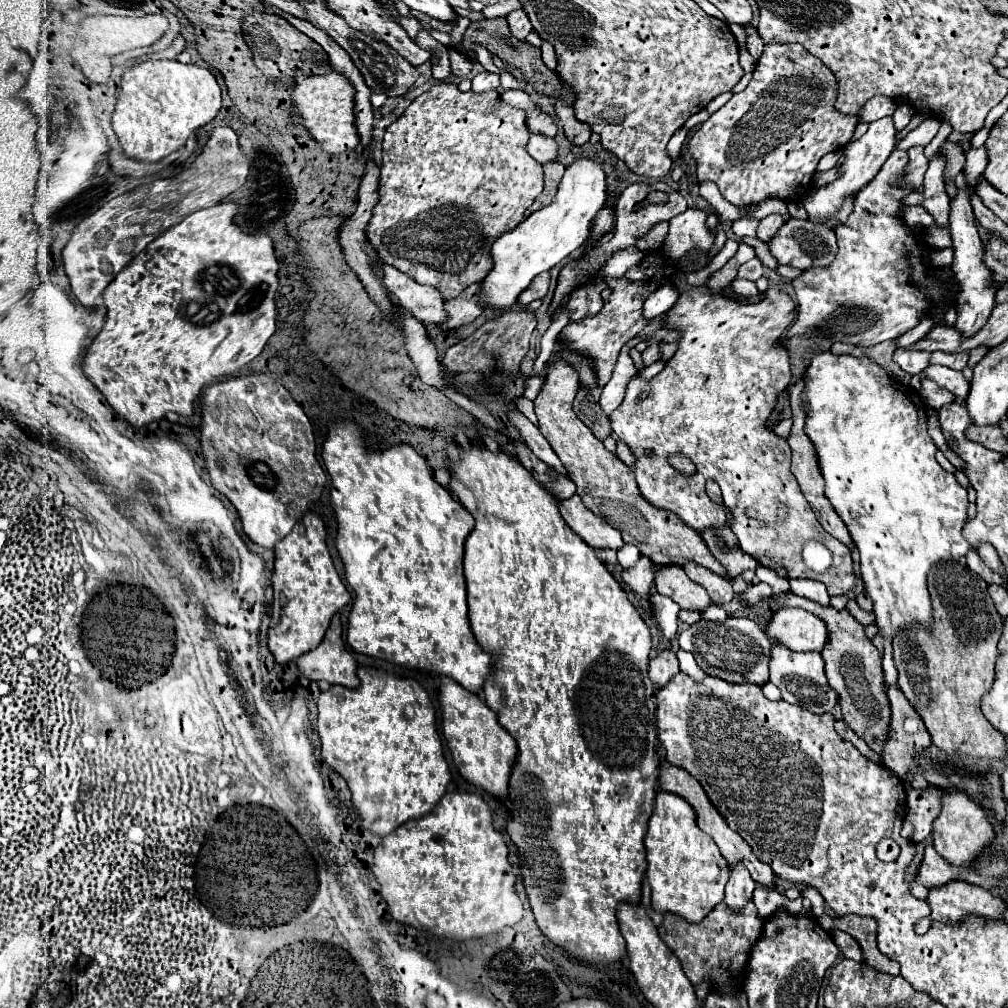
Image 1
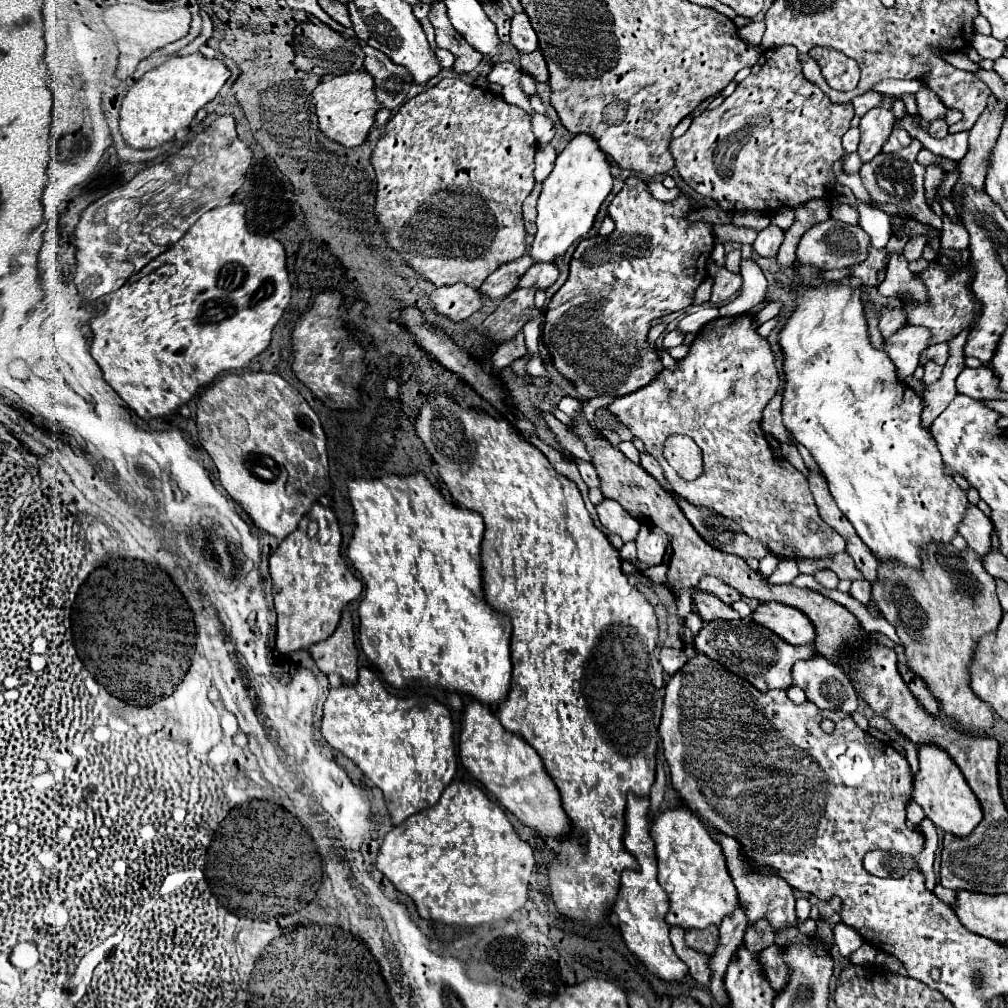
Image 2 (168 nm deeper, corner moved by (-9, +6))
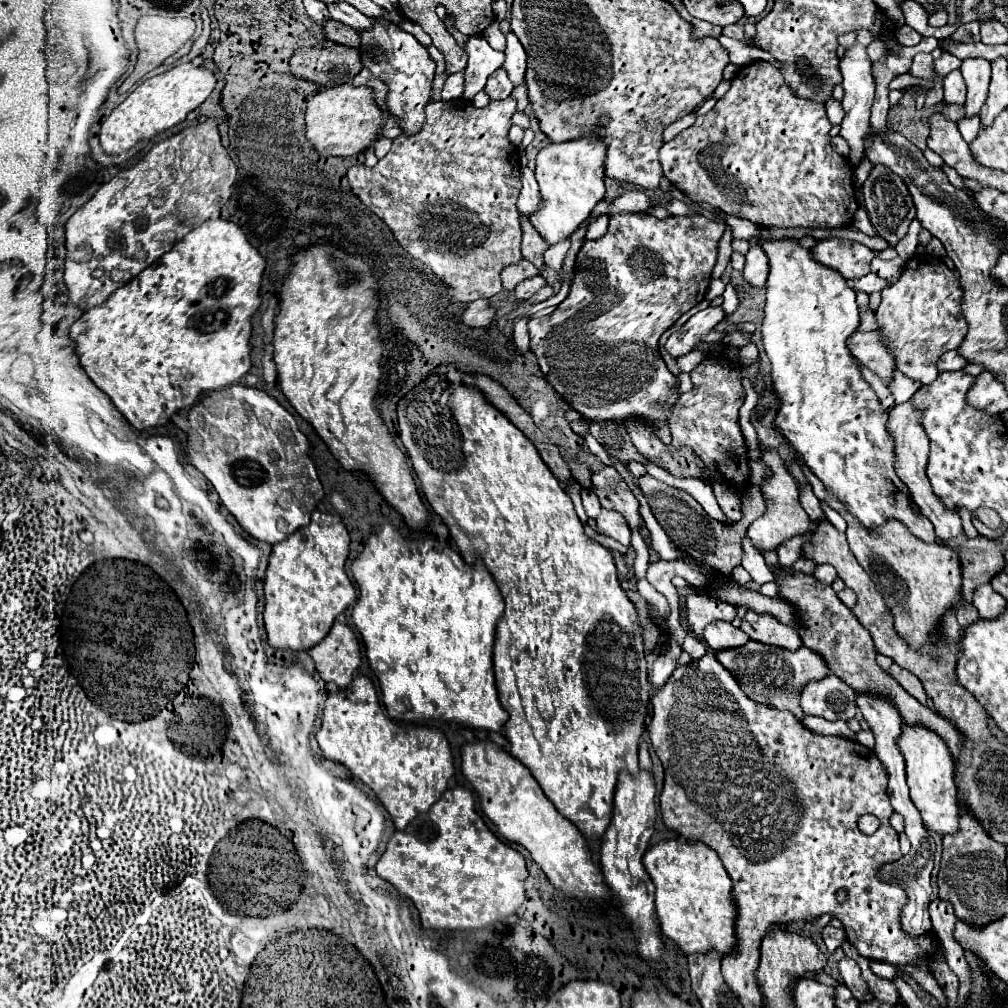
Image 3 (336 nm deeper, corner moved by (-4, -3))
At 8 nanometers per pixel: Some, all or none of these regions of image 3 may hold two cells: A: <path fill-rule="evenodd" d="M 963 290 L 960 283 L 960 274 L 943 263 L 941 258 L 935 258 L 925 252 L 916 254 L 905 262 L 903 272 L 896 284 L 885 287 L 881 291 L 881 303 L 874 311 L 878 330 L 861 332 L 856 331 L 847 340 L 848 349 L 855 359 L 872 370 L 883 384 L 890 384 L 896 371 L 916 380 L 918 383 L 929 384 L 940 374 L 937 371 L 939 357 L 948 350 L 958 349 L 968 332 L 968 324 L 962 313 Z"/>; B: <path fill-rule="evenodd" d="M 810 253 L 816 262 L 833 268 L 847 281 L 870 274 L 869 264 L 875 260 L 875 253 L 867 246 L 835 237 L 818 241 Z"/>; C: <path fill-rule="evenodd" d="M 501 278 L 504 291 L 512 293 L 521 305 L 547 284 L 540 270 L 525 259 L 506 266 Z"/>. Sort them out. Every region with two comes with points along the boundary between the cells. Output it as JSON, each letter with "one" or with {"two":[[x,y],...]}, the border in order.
{"A":{"two":[[878,330],[881,340],[894,357],[895,371]]},"B":"one","C":{"two":[[539,275],[527,277],[512,292]]}}

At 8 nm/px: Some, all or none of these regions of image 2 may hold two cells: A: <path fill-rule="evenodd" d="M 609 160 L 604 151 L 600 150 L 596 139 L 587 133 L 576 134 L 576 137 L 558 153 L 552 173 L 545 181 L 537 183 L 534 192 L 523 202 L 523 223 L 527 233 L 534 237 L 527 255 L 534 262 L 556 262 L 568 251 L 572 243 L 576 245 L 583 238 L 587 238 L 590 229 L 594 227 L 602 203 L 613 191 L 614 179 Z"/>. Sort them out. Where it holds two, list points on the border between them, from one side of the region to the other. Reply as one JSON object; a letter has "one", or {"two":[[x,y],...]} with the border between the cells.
{"A":{"two":[[543,182],[537,198],[534,221],[536,230],[534,235]]}}

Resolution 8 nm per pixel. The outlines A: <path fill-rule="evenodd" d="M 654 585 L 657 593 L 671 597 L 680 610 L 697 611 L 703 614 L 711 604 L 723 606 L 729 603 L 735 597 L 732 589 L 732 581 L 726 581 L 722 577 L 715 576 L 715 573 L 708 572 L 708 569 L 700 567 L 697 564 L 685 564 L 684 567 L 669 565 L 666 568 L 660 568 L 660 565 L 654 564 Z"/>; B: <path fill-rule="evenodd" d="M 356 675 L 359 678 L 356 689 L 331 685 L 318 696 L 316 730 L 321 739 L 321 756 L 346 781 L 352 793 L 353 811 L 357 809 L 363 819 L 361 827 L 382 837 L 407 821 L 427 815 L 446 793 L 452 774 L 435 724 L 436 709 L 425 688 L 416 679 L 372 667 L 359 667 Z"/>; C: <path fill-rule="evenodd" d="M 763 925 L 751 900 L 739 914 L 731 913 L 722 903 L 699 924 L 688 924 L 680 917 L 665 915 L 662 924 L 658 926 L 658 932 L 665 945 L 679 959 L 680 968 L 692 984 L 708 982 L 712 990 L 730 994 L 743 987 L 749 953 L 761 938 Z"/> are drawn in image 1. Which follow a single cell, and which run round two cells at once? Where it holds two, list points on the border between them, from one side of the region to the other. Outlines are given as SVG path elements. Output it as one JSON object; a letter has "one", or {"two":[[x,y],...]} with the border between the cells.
{"A":{"two":[[684,567],[685,574],[707,593],[712,603]]},"B":"one","C":"one"}

